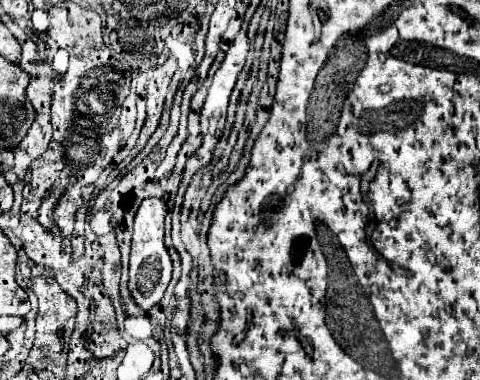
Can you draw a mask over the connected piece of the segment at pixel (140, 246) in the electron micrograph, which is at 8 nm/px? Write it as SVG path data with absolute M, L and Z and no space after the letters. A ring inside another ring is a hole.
M148 197L142 201L134 219L134 237L130 253L130 293L142 309L150 309L160 303L170 279L172 279L172 259L164 245L164 203L158 197Z

